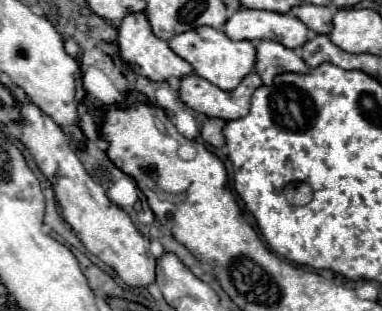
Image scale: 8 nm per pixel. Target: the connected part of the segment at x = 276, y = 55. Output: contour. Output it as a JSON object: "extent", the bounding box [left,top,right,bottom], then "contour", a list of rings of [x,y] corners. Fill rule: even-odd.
{"extent":[256,40,310,84],"contour":[[[262,40],[256,44],[256,74],[262,78],[264,84],[272,84],[274,76],[280,72],[296,72],[308,74],[310,68],[304,64],[296,50],[282,46],[280,42]]]}

